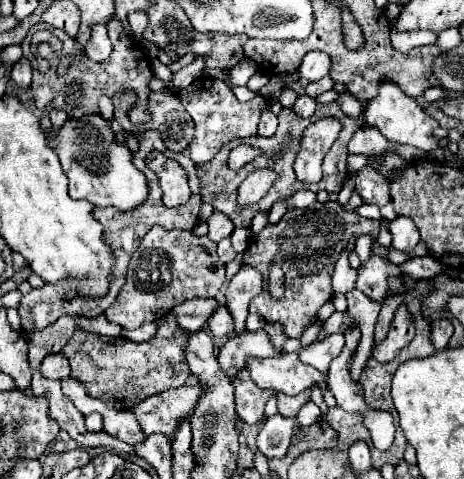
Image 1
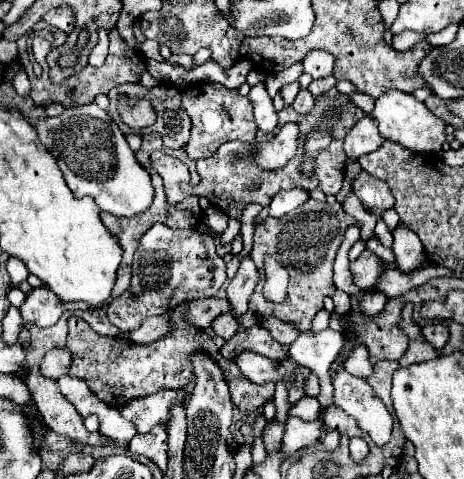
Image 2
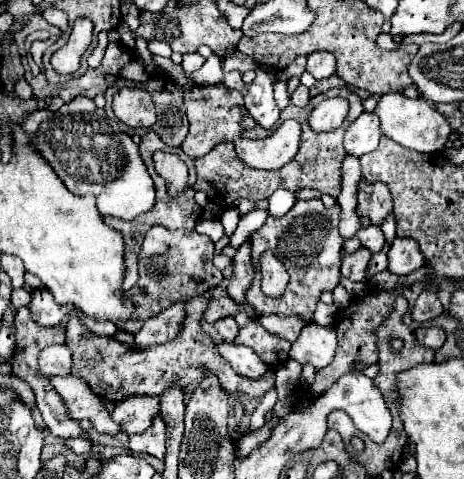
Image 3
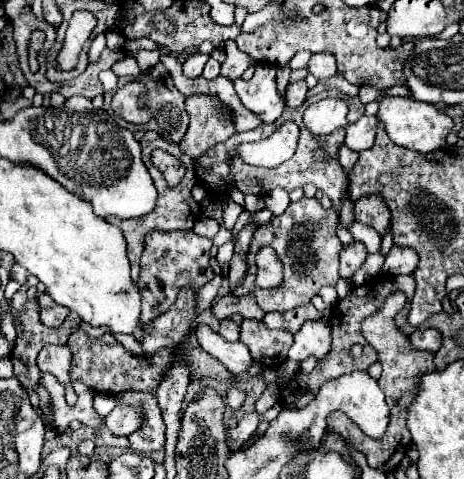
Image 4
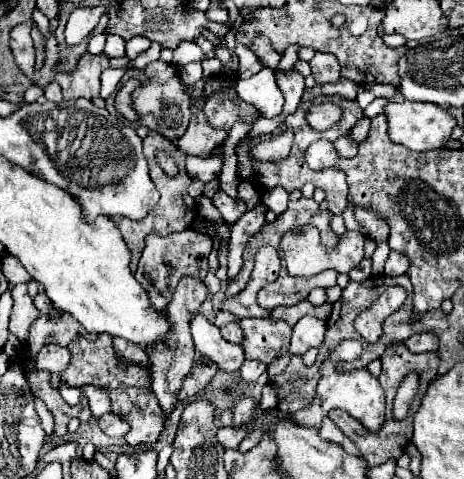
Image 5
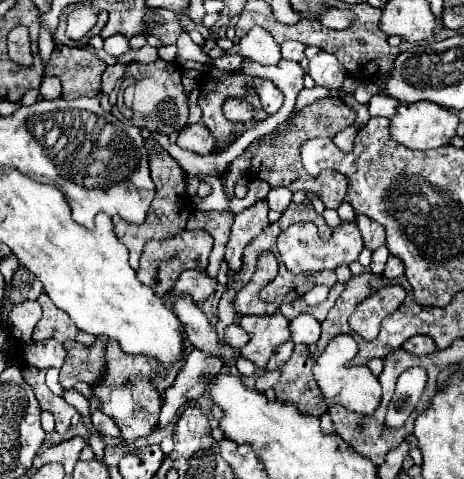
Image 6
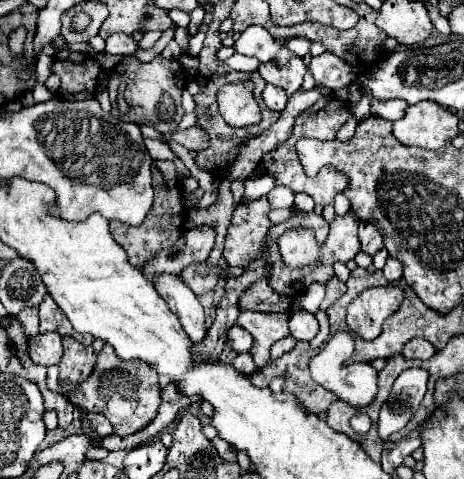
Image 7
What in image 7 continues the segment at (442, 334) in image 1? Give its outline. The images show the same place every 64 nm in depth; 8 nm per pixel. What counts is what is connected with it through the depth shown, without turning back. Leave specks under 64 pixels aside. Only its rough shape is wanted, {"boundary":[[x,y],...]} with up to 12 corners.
{"boundary":[[424,338],[410,340],[402,356],[406,360],[430,360],[434,348]]}

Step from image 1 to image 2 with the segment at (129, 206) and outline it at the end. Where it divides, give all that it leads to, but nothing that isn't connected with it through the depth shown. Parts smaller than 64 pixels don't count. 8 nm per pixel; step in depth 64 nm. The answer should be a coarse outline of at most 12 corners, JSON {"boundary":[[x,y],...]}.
{"boundary":[[90,104],[38,118],[76,198],[130,218],[154,200],[126,136]]}

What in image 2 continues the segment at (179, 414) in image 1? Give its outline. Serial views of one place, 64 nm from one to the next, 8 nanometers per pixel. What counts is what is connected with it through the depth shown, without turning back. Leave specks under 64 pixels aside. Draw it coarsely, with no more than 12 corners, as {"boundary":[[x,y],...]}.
{"boundary":[[164,390],[130,400],[118,412],[146,434],[166,424],[174,400],[184,390]]}

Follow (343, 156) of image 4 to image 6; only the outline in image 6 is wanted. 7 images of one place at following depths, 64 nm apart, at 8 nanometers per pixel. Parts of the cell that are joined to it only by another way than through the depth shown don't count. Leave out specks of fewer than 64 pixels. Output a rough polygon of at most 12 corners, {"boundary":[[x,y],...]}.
{"boundary":[[350,124],[334,136],[342,152],[352,150],[356,126]]}

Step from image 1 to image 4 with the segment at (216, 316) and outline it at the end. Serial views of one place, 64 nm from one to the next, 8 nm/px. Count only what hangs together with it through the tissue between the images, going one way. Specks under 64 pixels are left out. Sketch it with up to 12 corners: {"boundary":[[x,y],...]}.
{"boundary":[[228,320],[220,322],[218,332],[228,342],[240,338],[240,326]]}

